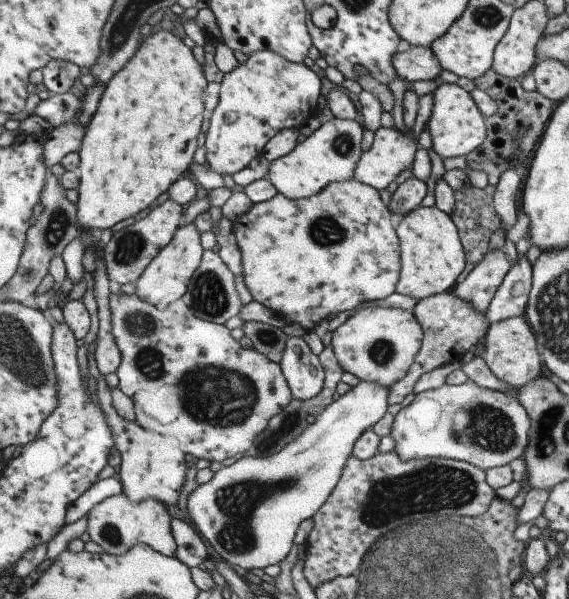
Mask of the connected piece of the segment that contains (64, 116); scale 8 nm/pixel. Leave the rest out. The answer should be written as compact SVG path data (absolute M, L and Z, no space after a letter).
M65 92L41 100L35 107L34 114L49 121L53 127L57 127L75 121L80 113L81 106L80 97Z

